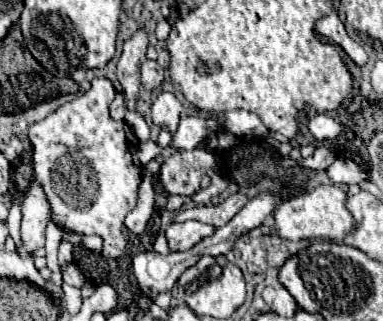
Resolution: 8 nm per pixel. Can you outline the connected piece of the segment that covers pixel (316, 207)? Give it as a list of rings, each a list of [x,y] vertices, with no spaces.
[[[319,185],[313,191],[281,201],[273,213],[277,235],[283,239],[329,239],[341,243],[353,227],[353,215],[345,209],[347,193],[337,185]]]

